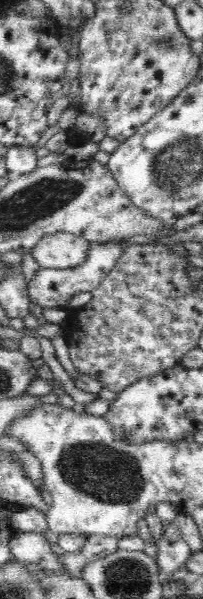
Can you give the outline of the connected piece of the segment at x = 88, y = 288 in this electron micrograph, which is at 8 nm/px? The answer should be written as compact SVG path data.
M129 239L114 240L106 244L98 244L92 242L90 244L90 257L86 263L80 264L75 268L58 269L58 268L40 268L36 272L36 276L30 280L28 284L28 292L30 302L40 306L40 308L52 308L52 310L70 310L70 300L80 294L80 292L92 292L96 290L100 283L114 268L116 260L120 258L120 254L126 245L130 245Z

